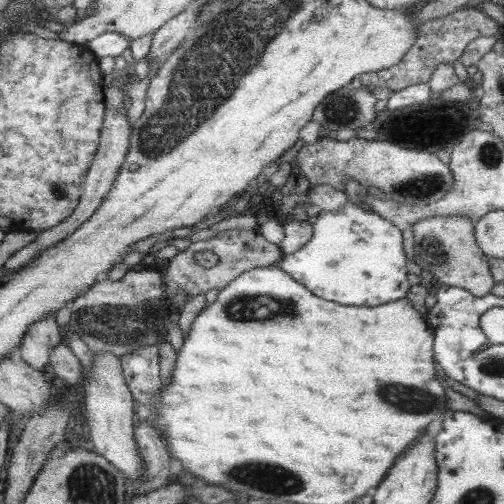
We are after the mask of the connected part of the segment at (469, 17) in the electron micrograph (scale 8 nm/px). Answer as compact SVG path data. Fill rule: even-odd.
M478 5L468 7L468 9L463 6L456 12L422 23L419 26L418 40L408 49L398 64L391 66L390 69L362 73L360 80L366 88L389 88L393 92L410 85L427 83L440 63L454 65L454 62L461 57L467 44L479 37L495 36L499 31L499 26L500 24L486 15L484 10L480 10Z

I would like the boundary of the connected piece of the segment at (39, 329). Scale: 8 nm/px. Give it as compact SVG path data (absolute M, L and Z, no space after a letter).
M52 313L52 315L48 315L44 320L35 322L33 326L30 327L30 330L28 331L20 350L22 358L26 360L30 366L34 366L36 369L45 371L52 362L51 352L61 344L63 344L61 325L59 324L57 315Z

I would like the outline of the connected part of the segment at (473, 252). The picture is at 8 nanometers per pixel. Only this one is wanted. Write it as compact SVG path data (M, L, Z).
M431 216L413 226L414 261L434 275L436 285L465 288L473 296L487 296L495 284L489 270L489 258L482 253L474 236L474 221L467 216Z

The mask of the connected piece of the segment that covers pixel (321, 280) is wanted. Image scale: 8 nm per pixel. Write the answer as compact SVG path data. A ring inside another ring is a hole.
M347 201L340 210L321 210L310 241L296 253L283 254L276 266L324 300L350 306L380 306L406 298L411 287L407 259L397 226L371 209Z

